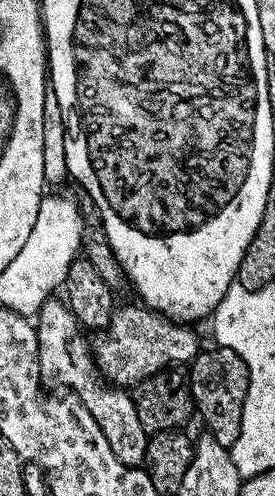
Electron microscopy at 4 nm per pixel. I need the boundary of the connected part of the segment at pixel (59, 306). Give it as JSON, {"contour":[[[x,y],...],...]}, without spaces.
{"contour":[[[47,298],[35,320],[35,342],[43,380],[47,384],[63,383],[66,389],[77,395],[78,400],[88,409],[88,413],[96,417],[96,425],[100,425],[104,437],[108,437],[112,453],[120,457],[125,467],[142,467],[146,461],[148,433],[144,425],[140,425],[140,417],[136,417],[133,398],[123,388],[115,387],[100,378],[98,366],[94,364],[91,344],[82,335],[84,331],[78,319],[61,298],[54,298]]]}

